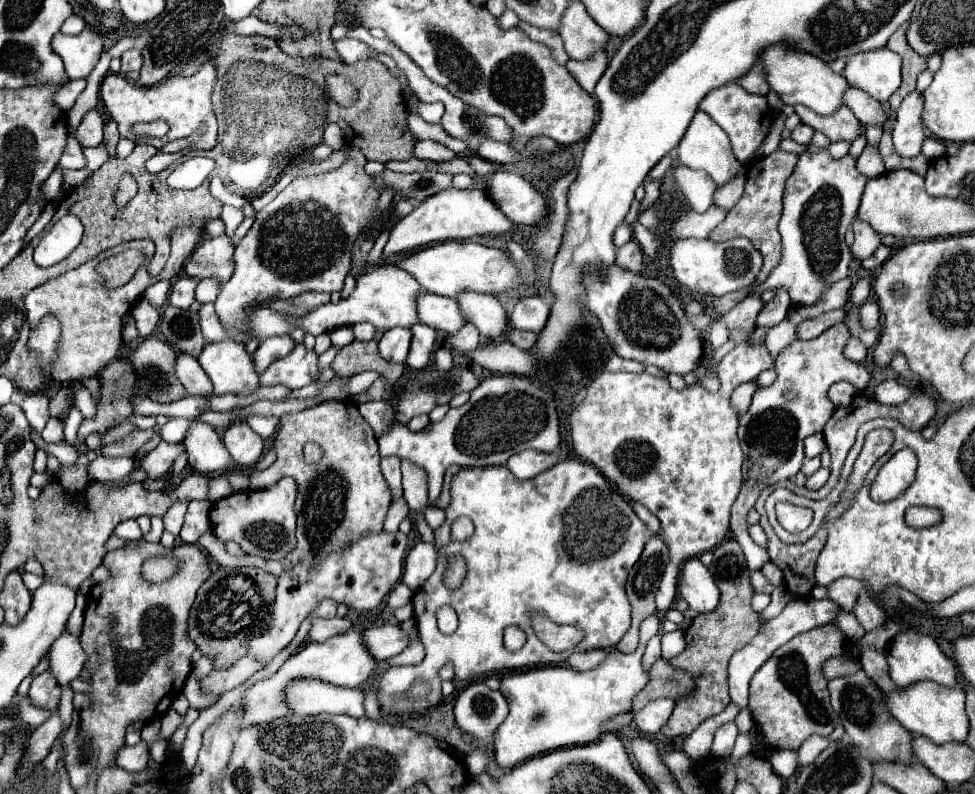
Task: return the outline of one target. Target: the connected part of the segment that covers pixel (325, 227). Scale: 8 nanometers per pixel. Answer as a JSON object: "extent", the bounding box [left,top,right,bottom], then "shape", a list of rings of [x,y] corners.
{"extent":[215,146,387,332],"shape":[[[355,146],[341,148],[347,154],[347,162],[327,174],[295,178],[277,198],[267,204],[261,212],[257,212],[255,222],[247,236],[235,248],[235,272],[229,282],[223,284],[217,300],[215,312],[229,332],[249,332],[247,310],[253,306],[267,306],[271,300],[287,300],[299,296],[303,292],[341,292],[343,282],[351,270],[351,254],[357,238],[365,230],[379,230],[387,212],[379,212],[377,202],[381,196],[375,180],[363,170],[365,156]]]}

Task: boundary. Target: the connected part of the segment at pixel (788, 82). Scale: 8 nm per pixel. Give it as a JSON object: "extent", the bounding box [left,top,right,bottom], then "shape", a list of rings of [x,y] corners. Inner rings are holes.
{"extent":[761,46,851,114],"shape":[[[773,46],[773,50],[765,50],[761,64],[767,70],[767,82],[771,84],[771,90],[777,92],[785,104],[803,104],[817,114],[835,114],[843,106],[843,94],[851,88],[851,84],[841,74],[835,74],[827,62],[821,62],[821,58],[797,54],[797,50],[785,50],[785,46]]]}

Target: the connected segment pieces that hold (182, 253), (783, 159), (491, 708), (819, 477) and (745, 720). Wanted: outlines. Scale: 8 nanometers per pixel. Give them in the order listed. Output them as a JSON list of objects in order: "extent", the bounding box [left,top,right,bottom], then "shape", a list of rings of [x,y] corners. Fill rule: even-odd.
[{"extent":[157,226,203,278],"shape":[[[179,226],[171,232],[171,256],[163,268],[163,272],[157,278],[173,278],[181,272],[187,256],[193,252],[193,248],[199,244],[203,234],[203,228],[197,226]]]},{"extent":[711,150,797,286],"shape":[[[775,150],[769,156],[755,158],[749,166],[749,176],[747,176],[745,192],[743,192],[741,200],[737,202],[737,206],[733,210],[729,210],[727,218],[711,234],[711,238],[715,242],[723,242],[723,240],[729,240],[729,238],[735,238],[735,236],[751,238],[751,242],[757,246],[757,250],[763,254],[763,260],[765,260],[763,270],[759,274],[755,286],[761,284],[781,260],[781,234],[777,230],[777,224],[779,224],[781,212],[783,212],[781,196],[783,196],[785,180],[793,172],[795,164],[797,164],[797,154],[783,152],[783,150]]]},{"extent":[455,682,507,774],"shape":[[[473,682],[467,690],[463,690],[457,700],[455,700],[455,720],[461,730],[473,734],[477,748],[465,756],[465,766],[471,774],[481,774],[487,770],[489,762],[489,752],[493,750],[493,734],[497,726],[505,720],[507,716],[507,700],[503,698],[501,692],[493,692],[485,686],[485,682]]]},{"extent":[805,468,829,490],"shape":[[[819,468],[813,476],[809,476],[809,478],[807,478],[807,484],[805,484],[805,486],[807,486],[809,490],[819,490],[819,488],[827,482],[827,478],[829,478],[829,470]]]},{"extent":[735,708,755,732],"shape":[[[743,708],[743,710],[739,712],[739,716],[735,718],[735,722],[737,722],[739,732],[749,732],[749,730],[755,726],[755,722],[753,722],[753,714],[751,714],[749,708]]]}]

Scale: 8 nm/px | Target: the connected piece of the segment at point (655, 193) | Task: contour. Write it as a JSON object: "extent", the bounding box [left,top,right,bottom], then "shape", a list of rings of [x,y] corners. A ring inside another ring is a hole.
{"extent":[639,180,659,214],"shape":[[[645,180],[645,200],[641,200],[641,208],[639,208],[639,214],[645,212],[647,208],[653,206],[653,202],[657,202],[659,198],[659,182],[651,182],[651,180]]]}

